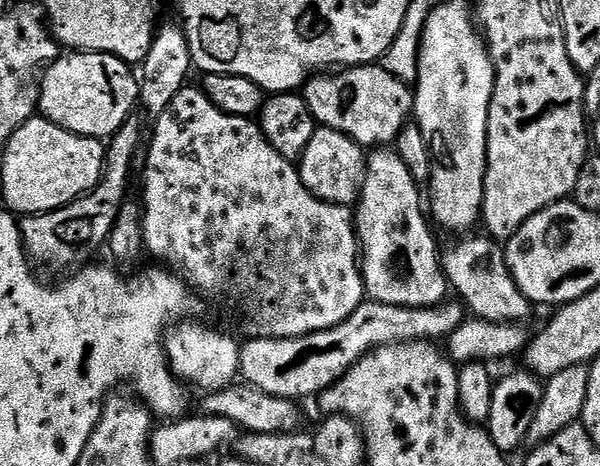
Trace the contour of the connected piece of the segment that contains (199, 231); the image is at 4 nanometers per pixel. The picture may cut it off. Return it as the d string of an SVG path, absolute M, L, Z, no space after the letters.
M186 86L181 88L170 105L155 120L153 137L148 137L145 156L145 200L143 199L143 215L141 229L145 235L145 246L148 255L158 256L170 269L176 270L187 281L194 292L206 301L214 300L221 308L242 316L249 325L245 328L245 336L256 338L299 338L319 330L327 330L331 326L339 326L360 304L366 303L367 293L365 280L361 277L362 251L357 242L355 216L346 205L328 204L312 196L303 186L298 165L292 160L283 158L271 142L263 134L260 123L247 116L227 114L211 102L211 98L200 87Z

